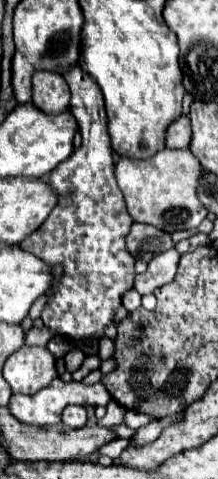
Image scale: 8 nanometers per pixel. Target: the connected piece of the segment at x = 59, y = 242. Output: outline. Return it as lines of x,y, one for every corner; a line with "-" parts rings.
73,65
67,73
63,73
63,77
71,89
71,113
75,115
75,119
79,123
83,143
79,149
73,151
73,155
69,159
65,159
55,171
51,171
49,183
55,189
55,193
59,195
59,203
55,205
51,215
45,219
45,223
35,233
31,233
27,239
23,239
19,243
19,247
37,255
39,259
43,259
51,267
57,263
63,265
63,277
55,285
55,291
41,313
43,323
49,329
57,331
57,335
65,335
75,341
101,339
103,329
113,321
113,313
121,305
123,293
133,287
135,259
131,257
131,253
127,251
127,245
125,245
125,237
127,237
133,221
131,221
131,215
127,213
123,195
119,193
119,187
117,187
117,181
113,175
113,151
111,151
109,133
107,133
107,115
105,115
105,107
103,107
101,89
95,83
95,79
89,73
85,73
79,65

